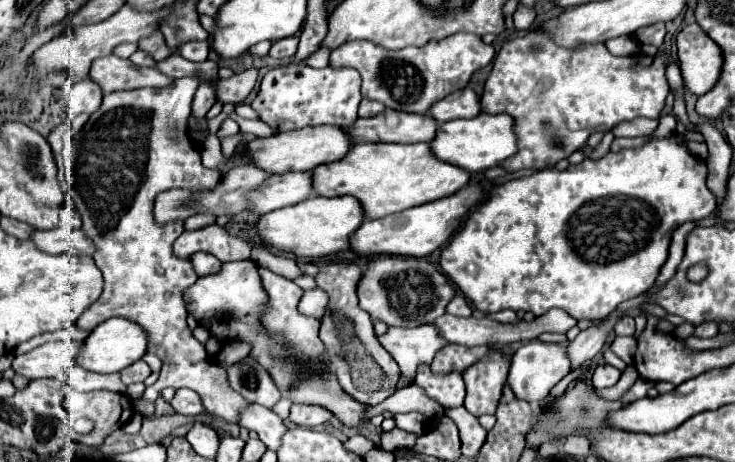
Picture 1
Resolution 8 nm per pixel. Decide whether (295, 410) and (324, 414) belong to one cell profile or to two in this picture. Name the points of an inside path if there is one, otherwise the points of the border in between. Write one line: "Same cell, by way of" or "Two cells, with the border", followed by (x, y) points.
Same cell, by way of (307, 411)

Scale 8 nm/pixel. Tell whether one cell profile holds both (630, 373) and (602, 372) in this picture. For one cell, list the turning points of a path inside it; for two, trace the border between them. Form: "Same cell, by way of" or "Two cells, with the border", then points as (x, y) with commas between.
Two cells, with the border (596, 390), (610, 388), (616, 385), (616, 383), (620, 380), (620, 377), (622, 376), (622, 372)

